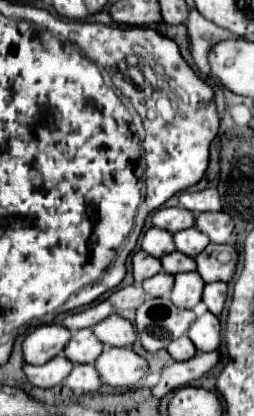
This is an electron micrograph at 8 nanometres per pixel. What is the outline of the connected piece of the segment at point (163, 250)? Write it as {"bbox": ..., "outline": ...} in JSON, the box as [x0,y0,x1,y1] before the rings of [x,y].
{"bbox":[141,226,175,258],"outline":[[[153,226],[151,230],[145,232],[143,242],[141,242],[141,248],[143,248],[147,254],[151,254],[151,256],[161,258],[161,256],[165,256],[165,254],[169,254],[169,252],[175,250],[173,234],[167,232],[167,230],[163,230],[163,228],[155,228],[155,226]]]}

